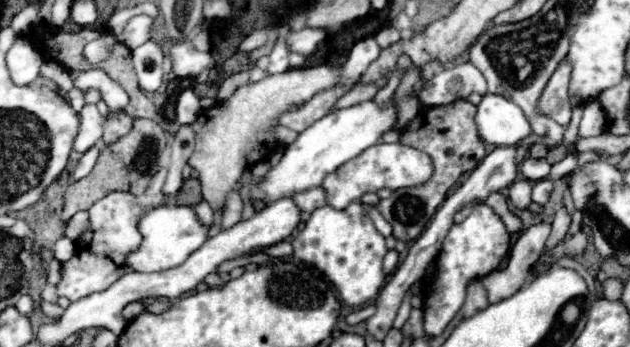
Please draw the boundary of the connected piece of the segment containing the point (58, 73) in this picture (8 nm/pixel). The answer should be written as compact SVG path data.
M49 60L49 62L45 62L41 68L43 68L43 70L41 70L41 76L45 76L45 78L53 80L61 90L65 90L65 92L67 92L67 90L71 90L71 88L73 88L71 78L69 78L67 70L65 70L61 64L57 64L57 62Z

